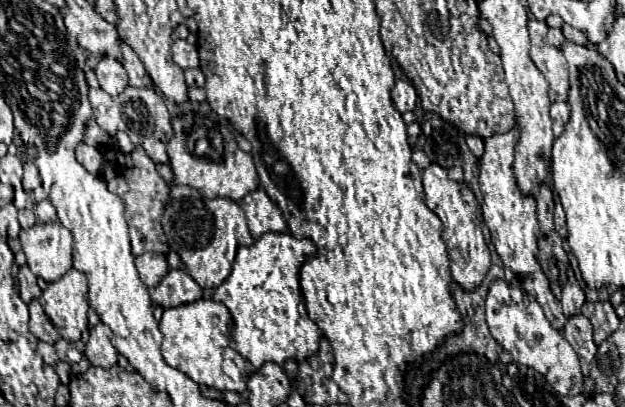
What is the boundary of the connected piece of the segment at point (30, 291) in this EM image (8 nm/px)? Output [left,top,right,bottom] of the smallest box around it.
[17,265,41,303]

